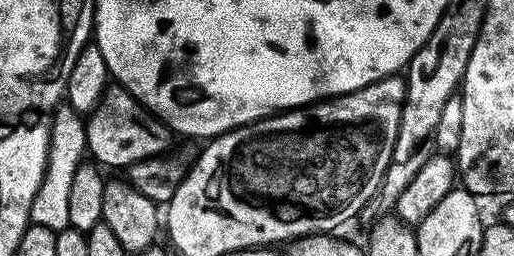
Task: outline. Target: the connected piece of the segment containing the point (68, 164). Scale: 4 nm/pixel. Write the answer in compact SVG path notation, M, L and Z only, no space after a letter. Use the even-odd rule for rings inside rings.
M66 102L56 107L51 117L50 146L47 149L47 166L37 194L30 205L30 223L60 231L69 227L69 193L73 176L82 165L87 148L86 123L82 115Z

